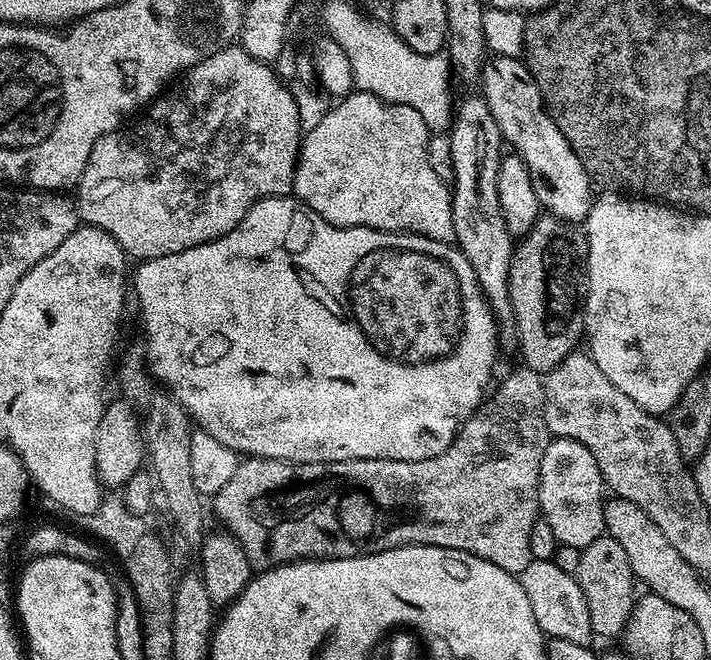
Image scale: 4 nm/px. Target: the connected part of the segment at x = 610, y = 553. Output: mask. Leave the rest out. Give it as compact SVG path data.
M605 534L594 538L590 546L580 549L578 570L574 575L578 586L582 586L582 594L586 598L593 633L597 637L619 637L624 627L628 625L634 603L634 595L632 596L634 577L630 558L626 558L626 550L622 550L622 546L618 546L618 542L614 542L614 538L610 535Z

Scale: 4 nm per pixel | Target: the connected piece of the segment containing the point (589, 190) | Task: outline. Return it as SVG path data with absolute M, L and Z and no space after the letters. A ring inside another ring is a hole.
M503 54L489 55L480 67L478 88L498 126L503 143L507 147L509 144L512 147L509 149L520 156L522 162L526 162L541 209L547 215L565 220L573 226L583 225L594 199L592 179L586 174L582 162L578 162L578 154L574 154L570 142L566 142L562 130L558 130L554 118L544 107L542 94L528 75L528 67L523 59Z

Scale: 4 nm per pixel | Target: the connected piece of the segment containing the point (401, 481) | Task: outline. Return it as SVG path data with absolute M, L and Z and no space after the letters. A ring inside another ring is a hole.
M517 366L501 382L500 389L494 392L485 399L479 410L461 423L460 431L447 450L425 460L339 460L325 464L294 464L290 460L271 460L261 456L241 459L238 470L234 470L234 474L230 477L230 482L226 482L226 486L222 486L222 490L218 490L215 494L216 516L224 523L221 525L231 536L240 541L249 562L260 570L276 568L280 564L295 564L298 560L354 558L405 548L408 544L433 544L469 552L486 562L494 562L494 566L502 566L502 570L518 574L526 570L526 566L533 559L530 554L530 534L534 530L534 522L540 516L540 467L542 454L550 439L544 417L544 381L541 373Z

